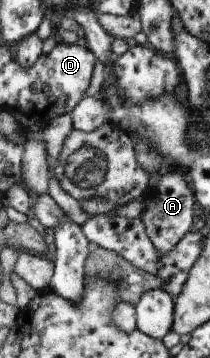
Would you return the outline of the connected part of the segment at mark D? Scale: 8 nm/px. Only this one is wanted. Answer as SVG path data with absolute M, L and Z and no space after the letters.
M57 42L50 52L38 56L36 64L33 64L34 68L28 68L26 72L32 76L32 86L42 86L42 92L48 92L56 98L54 102L58 102L60 96L62 114L70 114L74 106L84 98L83 94L87 90L95 61L94 54L83 43L73 45Z

